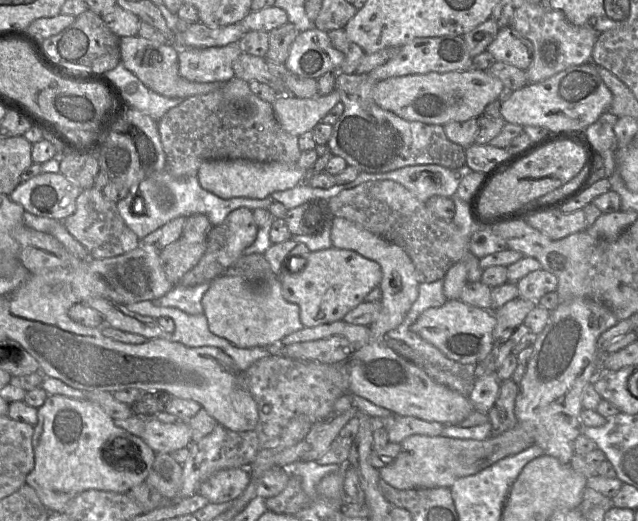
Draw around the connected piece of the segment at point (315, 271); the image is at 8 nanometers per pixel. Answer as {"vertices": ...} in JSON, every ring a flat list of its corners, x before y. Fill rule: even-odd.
{"vertices":[[331,247,310,251,306,259,295,256,286,265,291,272,283,270,280,276,282,295,300,307,300,320,304,327,342,320,349,311,364,302,382,280,382,269,377,262,348,249]]}

